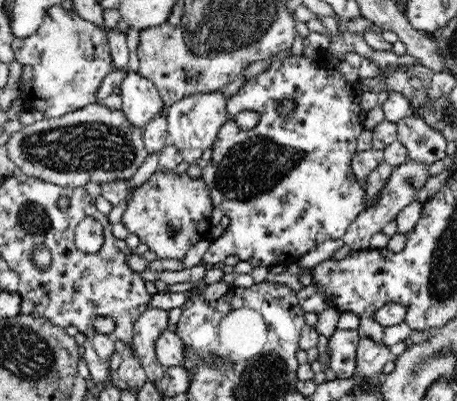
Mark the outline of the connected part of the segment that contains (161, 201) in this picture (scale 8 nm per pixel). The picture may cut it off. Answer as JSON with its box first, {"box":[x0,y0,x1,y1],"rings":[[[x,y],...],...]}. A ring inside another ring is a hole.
{"box":[121,170,214,261],"rings":[[[157,170],[148,182],[132,190],[121,221],[130,234],[139,236],[140,242],[146,244],[157,259],[183,261],[186,252],[196,242],[212,240],[212,210],[214,204],[204,179],[190,178],[186,173]]]}

